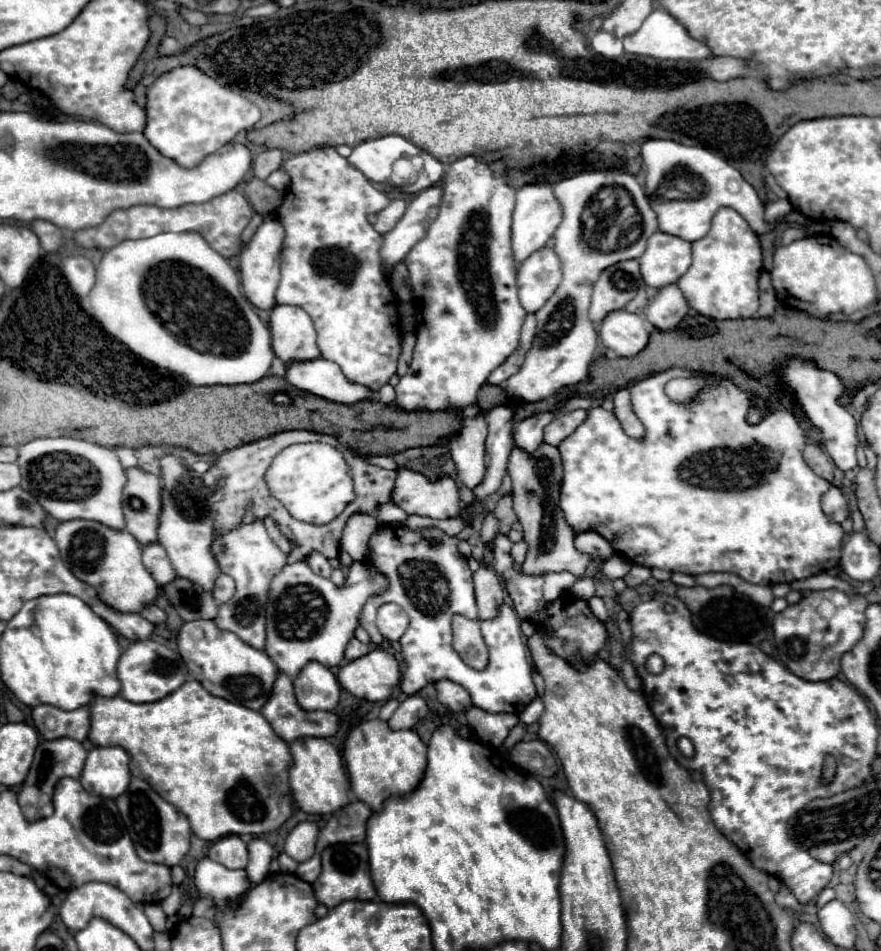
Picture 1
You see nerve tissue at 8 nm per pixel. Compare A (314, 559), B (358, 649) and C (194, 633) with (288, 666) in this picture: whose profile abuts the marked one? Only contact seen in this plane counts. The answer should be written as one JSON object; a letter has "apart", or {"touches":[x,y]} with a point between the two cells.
{"A":{"touches":[315,572]},"B":{"touches":[345,647]},"C":{"touches":[271,659]}}

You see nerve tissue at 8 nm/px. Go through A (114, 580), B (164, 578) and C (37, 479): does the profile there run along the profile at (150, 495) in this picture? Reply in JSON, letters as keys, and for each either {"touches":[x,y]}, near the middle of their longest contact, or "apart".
{"A":{"touches":[134,538]},"B":{"touches":[150,544]},"C":{"touches":[122,499]}}

